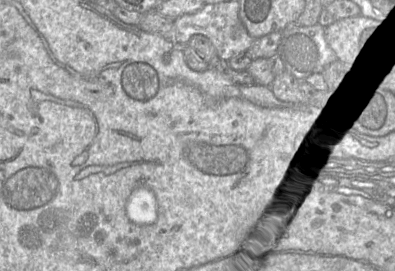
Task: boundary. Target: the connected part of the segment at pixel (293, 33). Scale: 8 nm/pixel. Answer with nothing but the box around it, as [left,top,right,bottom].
[276,23,338,80]

